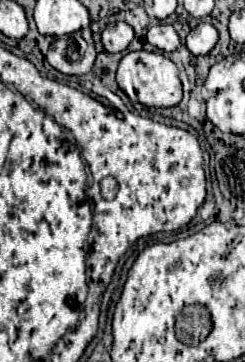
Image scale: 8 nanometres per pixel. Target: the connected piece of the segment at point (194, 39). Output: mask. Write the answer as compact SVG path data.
M200 23L196 29L192 29L186 37L186 47L192 55L208 55L214 45L218 43L218 31L212 23Z

